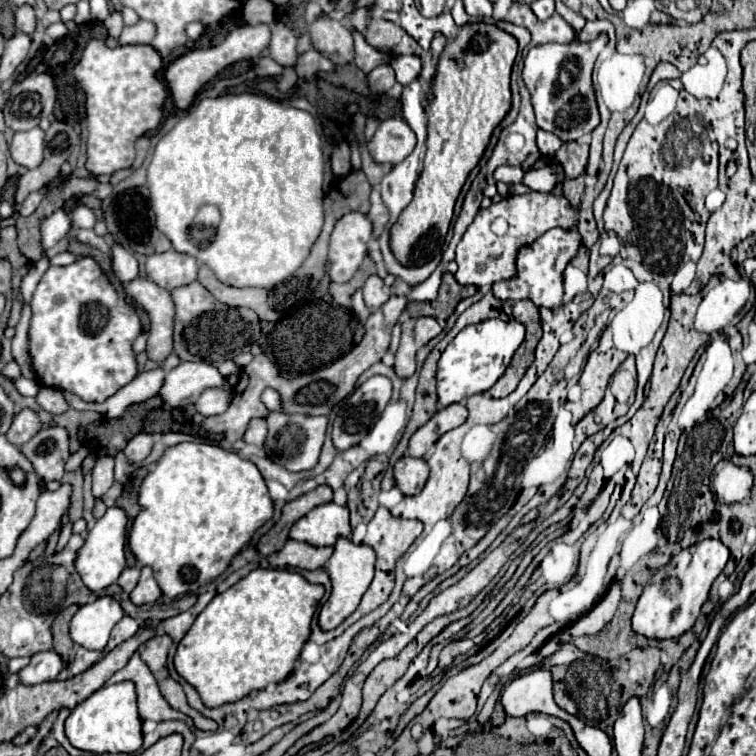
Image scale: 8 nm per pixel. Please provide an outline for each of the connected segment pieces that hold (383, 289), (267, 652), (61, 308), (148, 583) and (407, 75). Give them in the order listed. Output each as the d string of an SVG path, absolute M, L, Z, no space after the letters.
M371 275L363 285L363 295L369 309L379 309L391 297L391 289L377 275Z
M251 571L231 589L217 595L195 619L195 625L177 647L177 673L197 689L207 707L233 703L253 689L285 681L311 635L311 621L323 595L323 585L313 585L295 571Z
M91 257L77 259L67 267L49 267L33 293L31 309L33 317L29 325L29 357L43 387L71 391L87 403L103 403L131 379L135 379L137 361L131 345L141 333L139 315L127 301L117 297L117 291Z
M141 567L141 579L137 587L131 591L131 601L135 605L145 605L145 603L155 603L161 597L161 589L153 577L153 571L149 567Z
M399 55L393 57L389 63L397 75L397 81L401 85L407 85L409 81L417 79L421 73L421 59L417 55Z

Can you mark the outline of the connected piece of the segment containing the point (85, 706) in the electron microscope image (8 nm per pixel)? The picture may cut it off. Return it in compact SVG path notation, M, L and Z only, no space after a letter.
M131 681L105 685L79 703L65 721L65 733L73 747L91 753L135 753L141 743L141 717L137 711L137 693Z

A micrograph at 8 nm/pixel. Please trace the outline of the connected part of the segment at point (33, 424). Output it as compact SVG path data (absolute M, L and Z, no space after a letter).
M23 409L21 413L15 415L13 425L11 425L9 433L7 433L7 439L9 439L13 445L23 445L23 443L27 443L39 429L41 429L41 421L39 421L37 413L31 411L31 409Z

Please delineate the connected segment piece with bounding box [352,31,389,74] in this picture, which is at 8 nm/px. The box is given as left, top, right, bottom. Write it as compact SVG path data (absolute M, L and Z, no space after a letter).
M352 32L355 47L355 65L368 74L376 66L387 62L389 55L381 51L377 51L375 48L371 47L366 41L364 36L357 32Z

